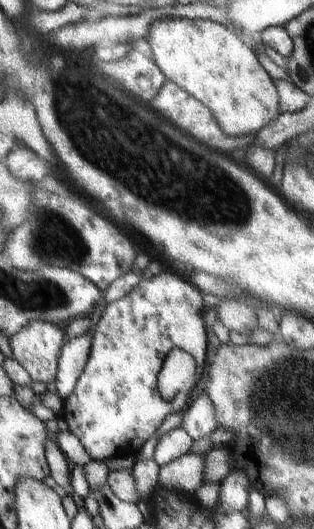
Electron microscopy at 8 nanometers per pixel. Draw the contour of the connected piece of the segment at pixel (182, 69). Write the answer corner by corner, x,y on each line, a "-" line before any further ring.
161,18
149,24
147,42
168,81
203,102
228,136
258,134
279,116
279,96
269,74
241,36
201,18

